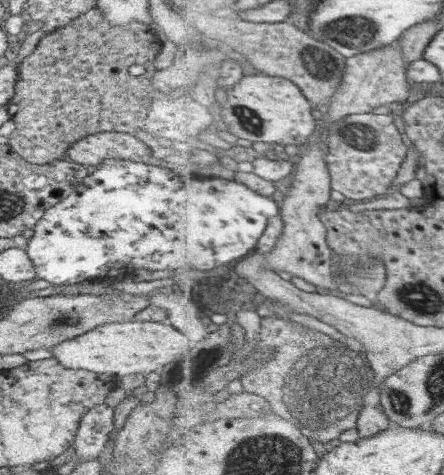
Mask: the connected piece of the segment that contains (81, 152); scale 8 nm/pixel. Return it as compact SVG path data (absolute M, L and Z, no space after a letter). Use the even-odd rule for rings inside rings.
M99 132L75 141L66 149L66 155L74 163L92 169L110 158L138 162L150 160L151 153L150 149L134 135Z

